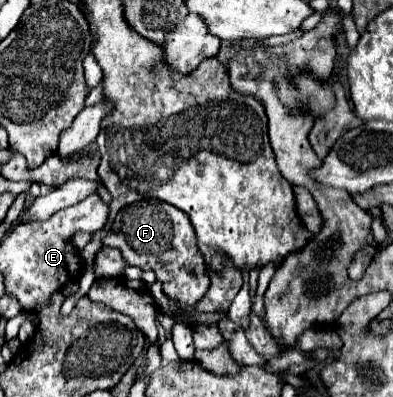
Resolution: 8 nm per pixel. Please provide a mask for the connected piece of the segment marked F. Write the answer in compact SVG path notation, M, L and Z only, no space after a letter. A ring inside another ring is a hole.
M142 199L118 211L110 233L102 239L104 247L118 247L128 265L136 265L142 271L154 271L156 281L162 283L162 291L168 299L178 303L188 313L188 325L220 323L226 313L198 313L194 305L204 297L210 287L210 277L204 269L204 257L196 247L196 233L184 211L162 203L158 199Z

